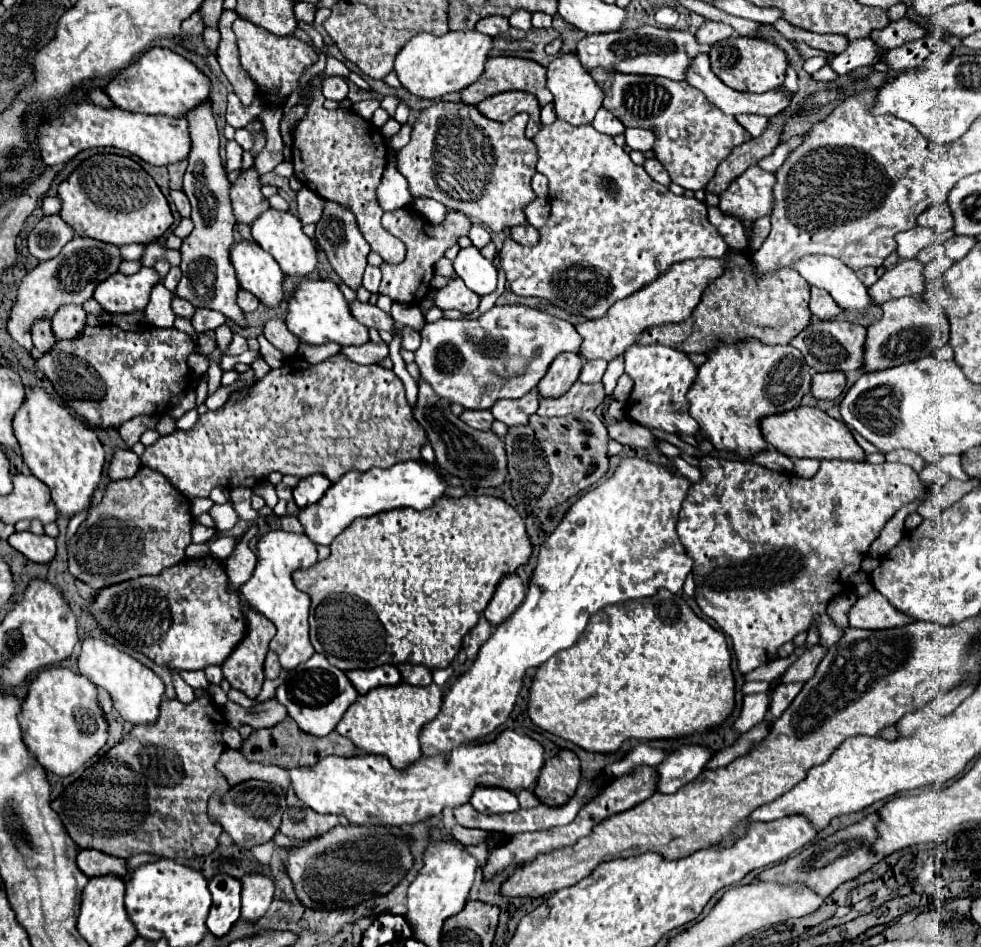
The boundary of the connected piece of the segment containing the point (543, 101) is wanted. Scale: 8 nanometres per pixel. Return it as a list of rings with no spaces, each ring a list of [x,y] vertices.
[[[498,56],[498,58],[490,58],[488,60],[488,68],[484,72],[484,76],[480,76],[474,84],[470,84],[468,88],[462,90],[462,100],[468,104],[476,104],[482,102],[488,96],[500,94],[500,92],[508,92],[508,90],[524,90],[530,92],[538,98],[540,106],[546,106],[548,102],[552,102],[552,94],[546,88],[546,68],[534,60],[526,60],[526,58],[512,58],[512,56]]]

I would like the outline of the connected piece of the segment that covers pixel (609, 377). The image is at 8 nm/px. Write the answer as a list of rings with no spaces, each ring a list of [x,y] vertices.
[[[618,356],[618,358],[614,358],[614,360],[608,364],[608,370],[606,370],[604,378],[602,378],[602,384],[604,384],[608,396],[610,396],[612,390],[616,388],[616,382],[618,382],[618,378],[620,378],[622,374],[624,374],[624,358]]]

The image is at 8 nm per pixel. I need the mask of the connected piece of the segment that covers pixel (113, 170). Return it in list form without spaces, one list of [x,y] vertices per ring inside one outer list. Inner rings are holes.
[[[94,154],[80,162],[80,166],[58,186],[58,198],[62,200],[60,216],[78,236],[96,238],[102,242],[112,242],[116,246],[142,242],[148,244],[154,238],[160,238],[174,222],[172,208],[164,198],[162,190],[154,182],[154,178],[132,158],[120,154]]]

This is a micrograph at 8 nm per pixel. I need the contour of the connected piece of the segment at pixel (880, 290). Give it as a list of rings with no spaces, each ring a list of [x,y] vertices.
[[[916,258],[902,260],[894,268],[886,270],[882,278],[874,286],[870,286],[872,298],[876,304],[884,304],[886,300],[900,296],[920,296],[924,292],[924,264]]]

